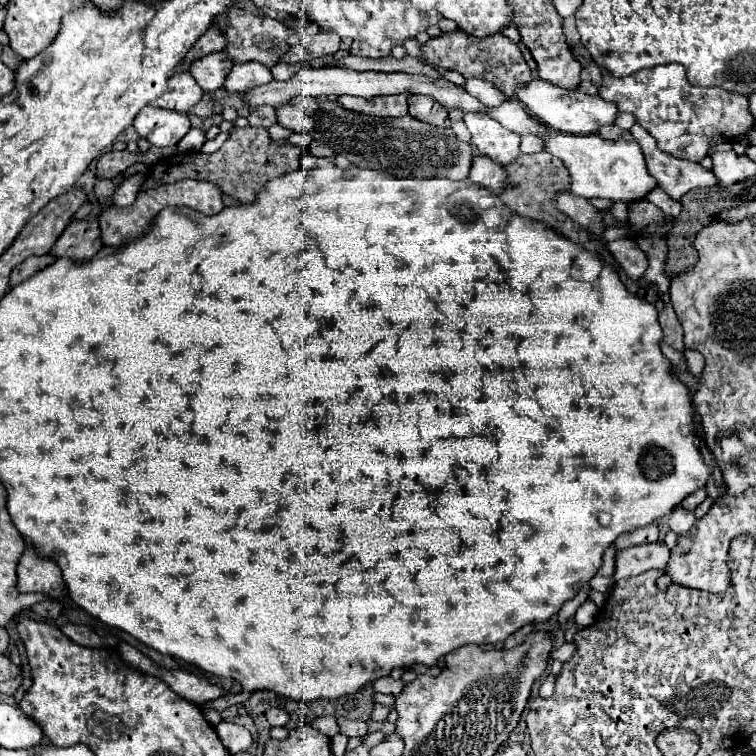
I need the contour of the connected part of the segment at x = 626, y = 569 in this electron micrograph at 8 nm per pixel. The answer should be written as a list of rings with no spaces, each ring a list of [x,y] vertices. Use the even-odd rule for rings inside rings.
[[[664,542],[658,544],[640,544],[634,548],[624,548],[616,554],[614,580],[638,576],[646,570],[658,570],[668,564],[670,550]]]

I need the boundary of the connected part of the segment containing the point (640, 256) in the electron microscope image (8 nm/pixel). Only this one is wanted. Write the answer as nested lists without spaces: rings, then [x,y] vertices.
[[[622,238],[622,240],[608,242],[606,246],[608,246],[610,254],[620,262],[620,266],[624,268],[624,272],[628,274],[630,280],[638,280],[644,274],[644,270],[648,268],[648,258],[634,240]]]

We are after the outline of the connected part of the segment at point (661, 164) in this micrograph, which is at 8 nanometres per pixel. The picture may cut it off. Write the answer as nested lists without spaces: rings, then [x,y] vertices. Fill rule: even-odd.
[[[634,124],[630,128],[630,134],[634,136],[634,142],[642,148],[646,156],[646,166],[650,168],[650,176],[658,180],[658,186],[676,202],[692,190],[692,188],[712,188],[718,186],[714,180],[714,174],[706,168],[702,168],[696,162],[690,160],[678,160],[674,156],[668,156],[666,152],[658,150],[656,140],[642,128],[640,124]]]

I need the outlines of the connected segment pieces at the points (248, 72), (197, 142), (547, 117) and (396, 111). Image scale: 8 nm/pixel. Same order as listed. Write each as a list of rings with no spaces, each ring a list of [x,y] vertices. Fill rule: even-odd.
[[[258,62],[234,64],[230,70],[230,76],[226,76],[224,80],[224,90],[228,94],[242,94],[242,92],[248,92],[250,88],[256,88],[268,82],[272,82],[272,74],[270,74],[270,68],[266,68],[264,64],[258,64]]]
[[[190,128],[190,132],[180,140],[180,152],[198,152],[206,142],[206,132],[200,128]]]
[[[530,80],[530,82],[520,82],[516,84],[514,96],[530,110],[530,114],[538,120],[542,120],[546,126],[550,126],[556,132],[566,132],[566,134],[596,134],[600,126],[614,124],[618,108],[614,102],[606,102],[600,96],[588,96],[578,90],[566,90],[560,86],[554,86],[546,80]]]
[[[396,94],[396,96],[378,96],[372,100],[356,98],[356,96],[340,96],[338,102],[354,112],[372,114],[372,116],[404,116],[408,112],[408,94]]]

